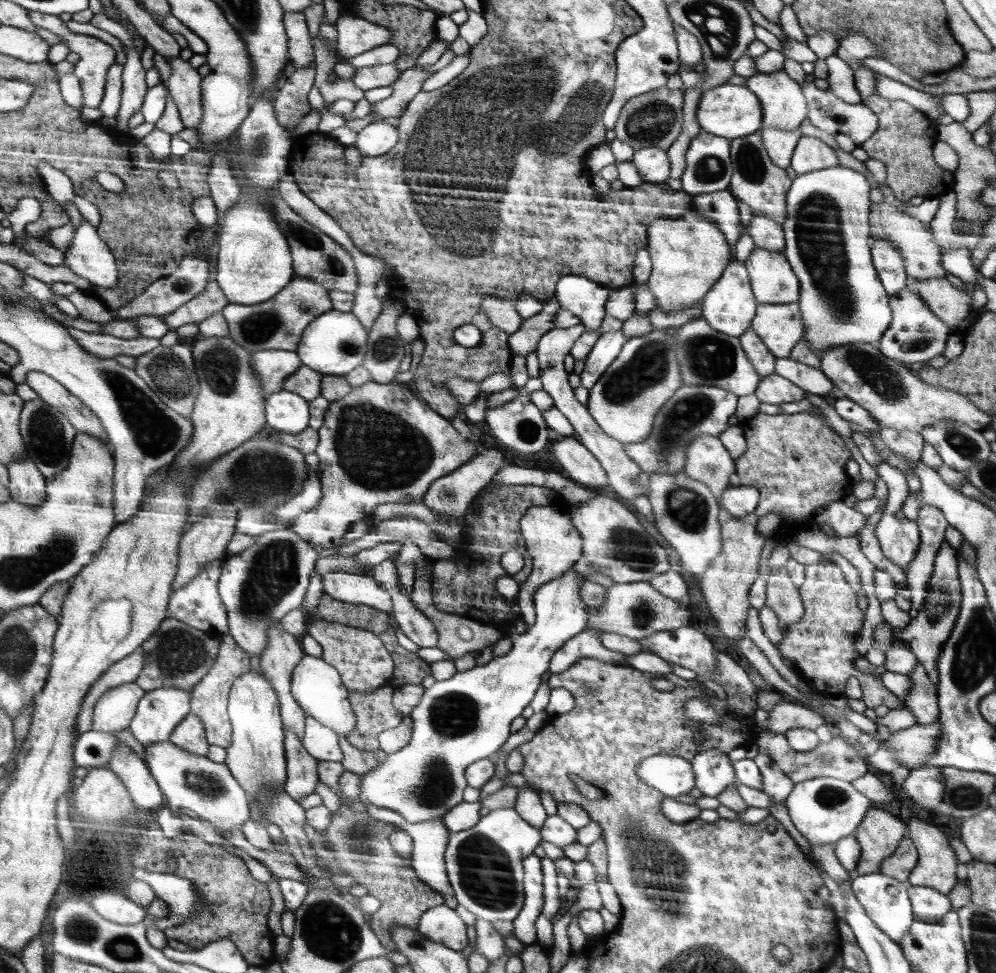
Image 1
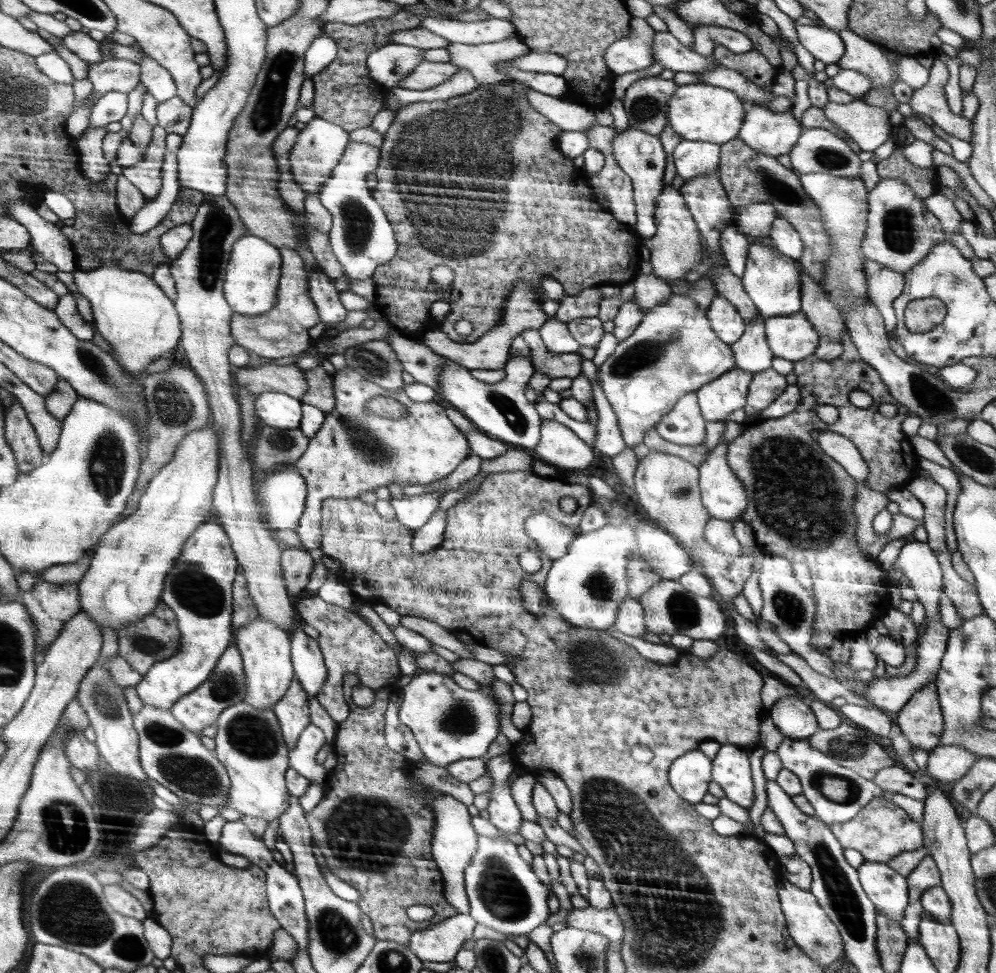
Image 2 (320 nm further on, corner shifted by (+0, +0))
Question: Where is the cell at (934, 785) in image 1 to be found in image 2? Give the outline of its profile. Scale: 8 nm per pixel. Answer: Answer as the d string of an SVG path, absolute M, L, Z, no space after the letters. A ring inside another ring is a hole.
M938 746L929 751L927 772L940 786L951 786L965 776L977 758L961 746Z

